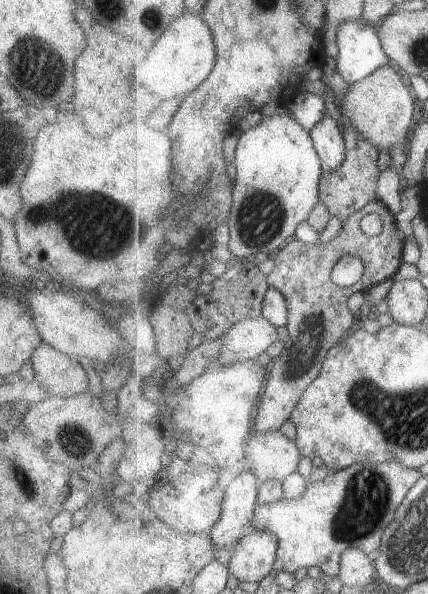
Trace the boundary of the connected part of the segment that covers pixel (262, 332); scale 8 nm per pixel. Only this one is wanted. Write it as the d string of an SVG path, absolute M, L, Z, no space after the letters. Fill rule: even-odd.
M264 316L242 319L222 339L224 344L216 365L257 359L278 340L278 327Z

